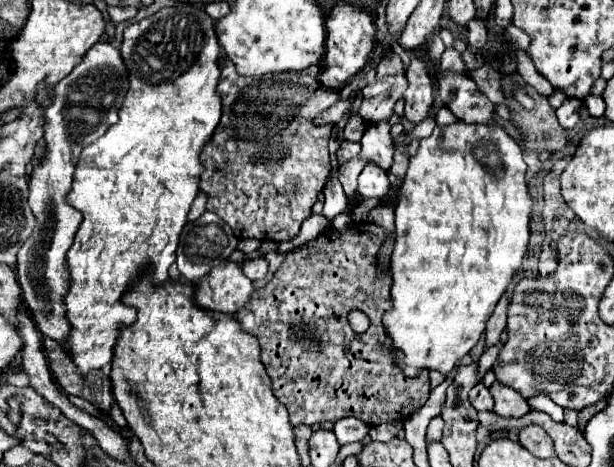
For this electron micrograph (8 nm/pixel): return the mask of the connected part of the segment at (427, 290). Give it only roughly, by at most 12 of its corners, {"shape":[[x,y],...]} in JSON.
{"shape":[[456,121],[402,179],[382,321],[448,375],[528,255],[518,143]]}

